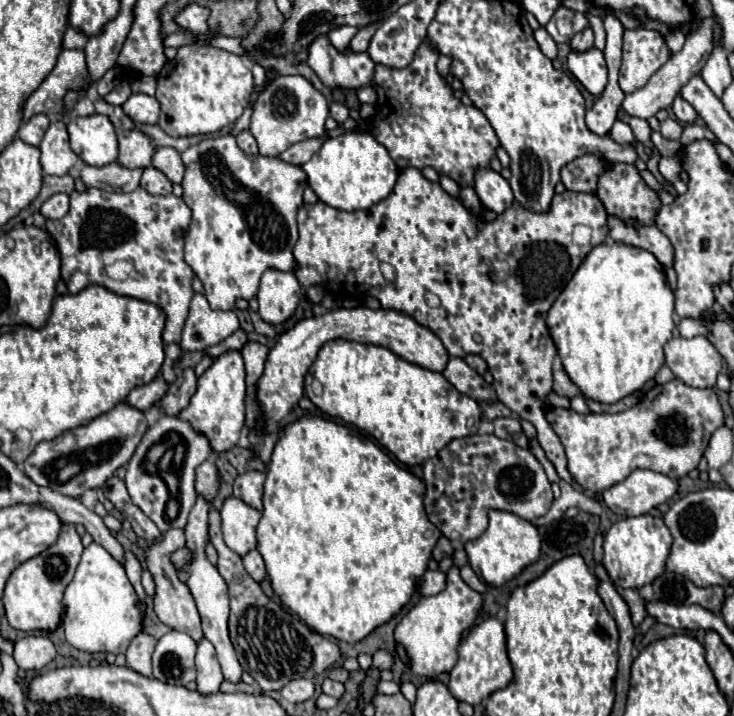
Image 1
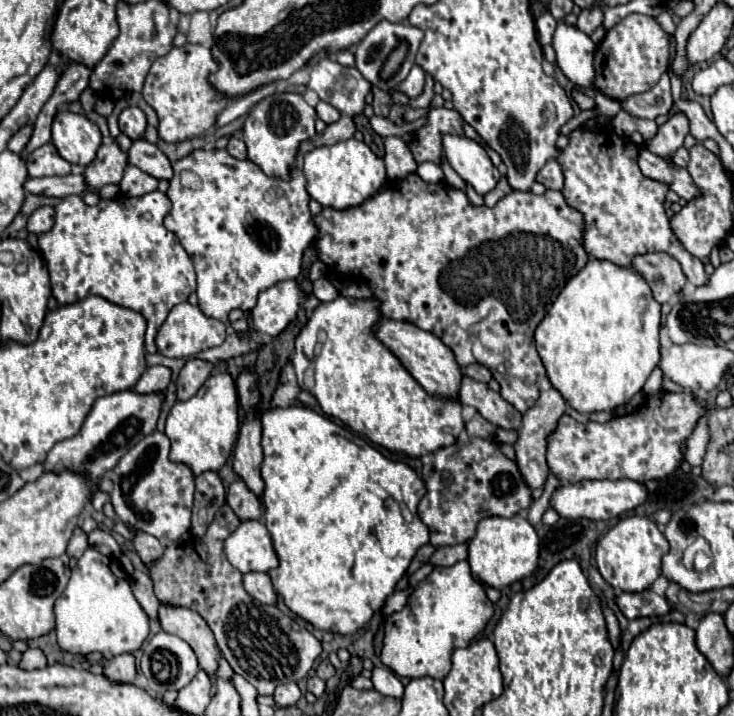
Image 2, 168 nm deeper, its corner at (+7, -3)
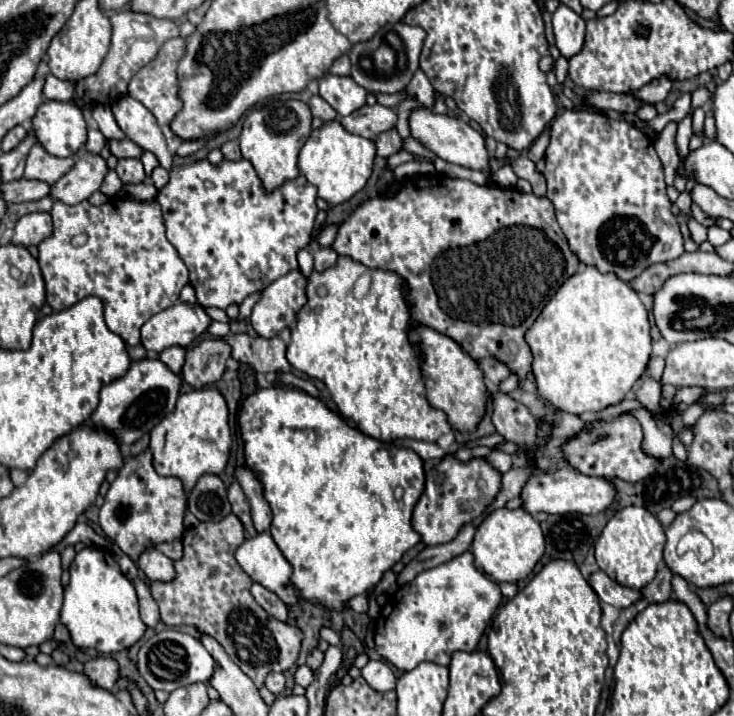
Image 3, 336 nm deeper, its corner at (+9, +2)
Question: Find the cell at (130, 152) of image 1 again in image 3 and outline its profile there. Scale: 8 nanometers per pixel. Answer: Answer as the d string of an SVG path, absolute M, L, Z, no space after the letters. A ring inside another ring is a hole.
M85 153L69 169L69 173L65 173L57 183L51 185L49 197L67 205L77 205L79 201L85 201L95 191L99 191L107 171L107 163L101 155Z

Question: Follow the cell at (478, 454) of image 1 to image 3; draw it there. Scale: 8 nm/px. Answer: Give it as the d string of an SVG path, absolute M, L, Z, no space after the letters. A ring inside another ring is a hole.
M445 455L441 463L429 471L425 491L413 509L413 529L421 535L421 541L431 547L451 541L465 523L483 515L485 507L495 499L501 487L501 473L495 471L487 459L471 459L467 463Z

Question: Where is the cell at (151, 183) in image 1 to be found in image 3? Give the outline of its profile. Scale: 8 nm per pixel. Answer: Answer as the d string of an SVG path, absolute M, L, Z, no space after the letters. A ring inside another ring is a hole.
M119 159L117 161L117 167L115 167L119 179L123 183L141 183L145 181L145 171L143 171L143 165L139 159Z

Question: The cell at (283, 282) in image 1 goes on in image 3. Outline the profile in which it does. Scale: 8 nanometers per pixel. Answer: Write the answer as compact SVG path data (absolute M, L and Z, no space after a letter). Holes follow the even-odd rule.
M291 271L263 289L263 295L251 313L251 327L259 337L275 337L295 321L297 311L303 305L305 277L299 271Z

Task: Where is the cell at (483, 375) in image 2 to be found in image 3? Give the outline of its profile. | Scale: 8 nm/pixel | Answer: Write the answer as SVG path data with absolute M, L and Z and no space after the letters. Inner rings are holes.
M485 357L485 359L481 359L479 361L479 365L481 365L481 369L483 369L483 373L485 373L485 379L489 381L489 383L495 383L495 385L499 385L503 379L507 379L509 377L509 367L505 365L505 363L501 363L501 361L497 361L495 357Z

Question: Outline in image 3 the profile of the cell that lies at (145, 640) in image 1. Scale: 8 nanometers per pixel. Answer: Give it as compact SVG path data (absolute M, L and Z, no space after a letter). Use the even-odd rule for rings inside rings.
M97 657L85 663L83 673L91 681L91 685L115 691L117 689L117 679L119 679L119 665L111 657Z

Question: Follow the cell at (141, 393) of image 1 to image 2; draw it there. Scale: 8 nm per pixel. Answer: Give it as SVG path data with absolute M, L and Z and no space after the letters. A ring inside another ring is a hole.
M151 366L147 372L141 376L141 380L135 384L133 392L137 394L159 394L167 388L171 382L171 370L165 366Z

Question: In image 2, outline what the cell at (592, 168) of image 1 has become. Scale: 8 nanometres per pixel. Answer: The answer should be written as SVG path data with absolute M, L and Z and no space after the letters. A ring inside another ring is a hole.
M549 160L537 174L537 180L543 182L549 190L561 190L561 186L565 184L565 176L561 174L561 164L557 160Z

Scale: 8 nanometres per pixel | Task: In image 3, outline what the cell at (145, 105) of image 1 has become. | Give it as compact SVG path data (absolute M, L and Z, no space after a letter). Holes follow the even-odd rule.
M125 95L111 105L111 111L115 115L117 125L127 135L127 139L131 139L139 147L155 153L163 169L167 169L167 171L173 169L173 155L169 153L165 137L149 109L145 109L133 97Z

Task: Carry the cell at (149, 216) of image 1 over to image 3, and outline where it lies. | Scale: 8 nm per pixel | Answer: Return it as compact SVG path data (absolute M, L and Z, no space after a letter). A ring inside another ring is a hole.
M111 199L101 207L93 207L89 201L77 205L65 205L61 201L53 203L53 235L39 245L39 267L45 279L47 303L53 311L63 311L81 301L83 297L99 297L103 303L107 327L123 337L129 345L139 345L141 325L155 313L179 303L181 289L189 283L189 271L177 249L165 237L163 215L157 201L133 201L133 199ZM87 235L85 245L73 247L71 237Z

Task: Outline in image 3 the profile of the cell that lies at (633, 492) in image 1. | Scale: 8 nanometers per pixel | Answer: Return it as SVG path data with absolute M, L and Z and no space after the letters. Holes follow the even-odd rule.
M571 465L559 469L557 473L541 473L541 475L531 475L527 479L527 485L523 485L521 489L521 501L523 501L523 509L531 515L537 515L541 511L545 513L587 513L587 515L595 515L601 513L603 509L607 509L613 503L615 497L615 489L601 477L589 477L589 475L581 475L577 469L573 469Z

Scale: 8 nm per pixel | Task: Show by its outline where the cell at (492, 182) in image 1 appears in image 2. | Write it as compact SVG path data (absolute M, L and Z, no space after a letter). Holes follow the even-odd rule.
M443 136L443 150L451 168L473 186L477 194L485 196L497 186L499 170L477 142L465 136Z

